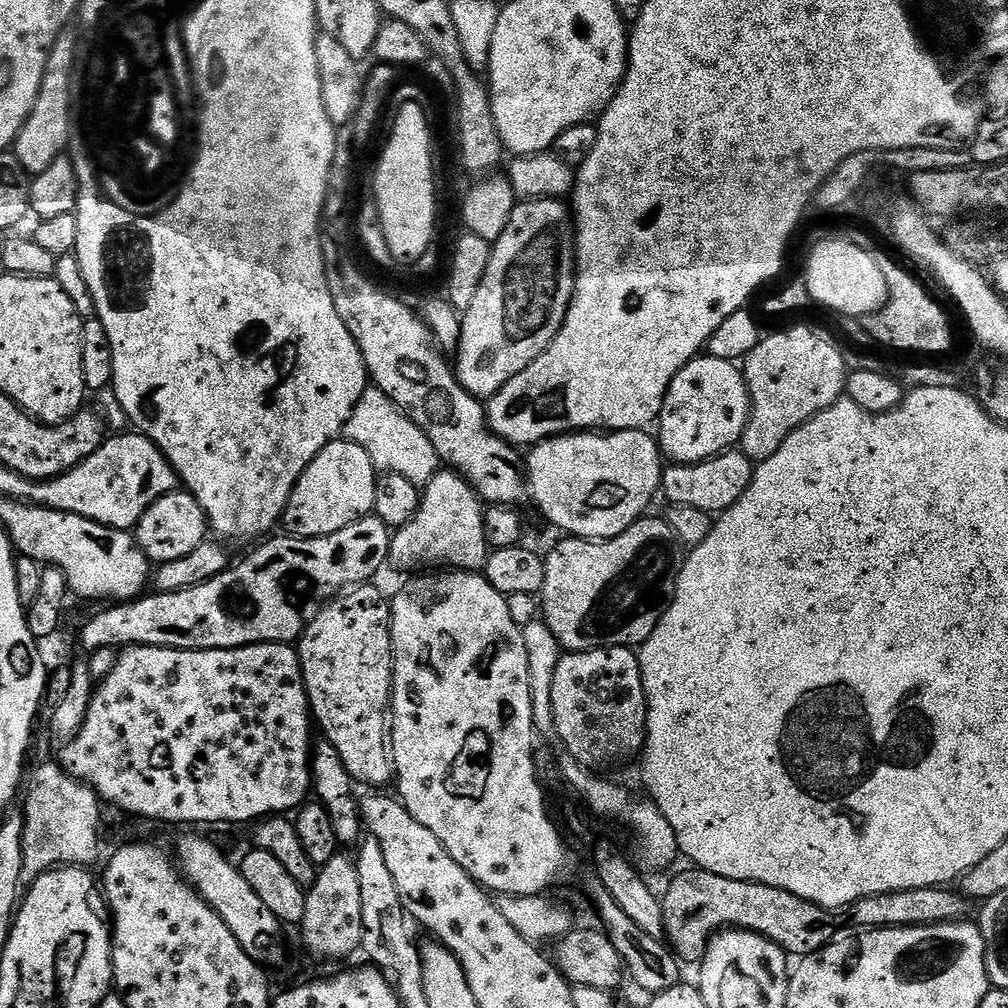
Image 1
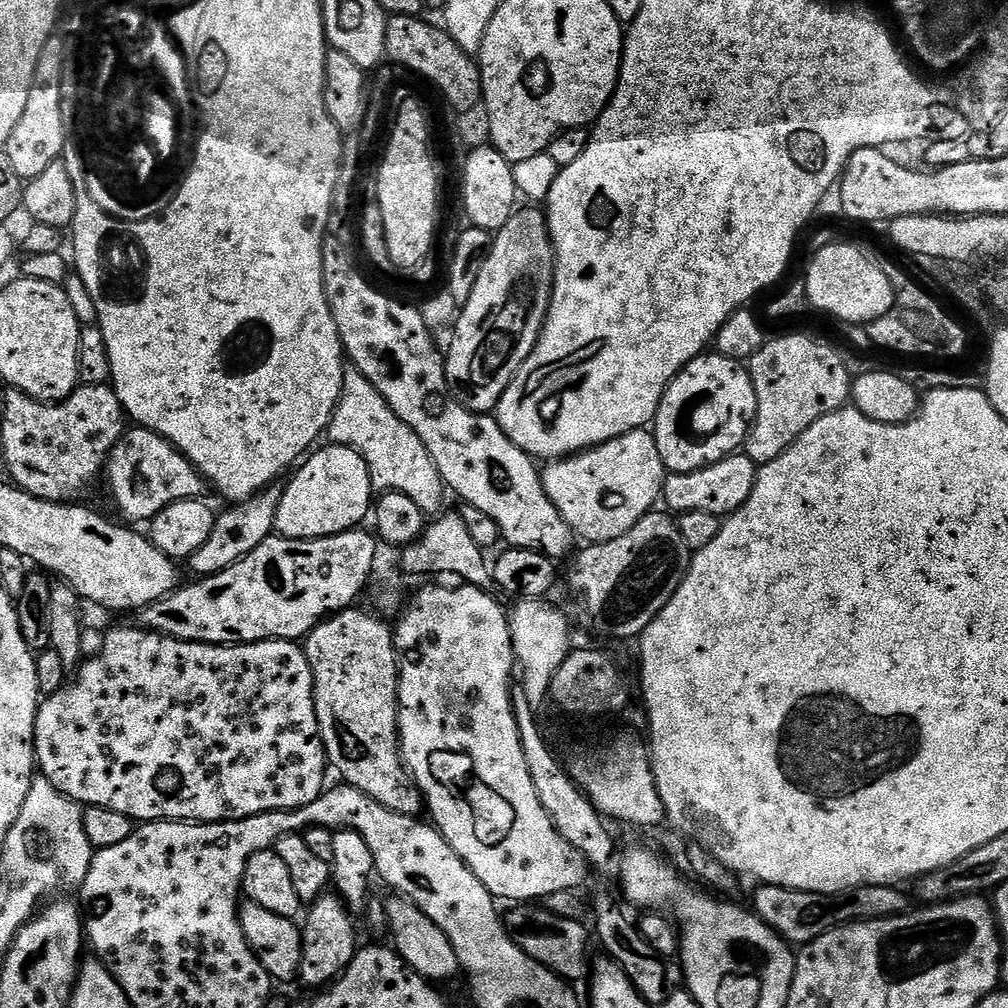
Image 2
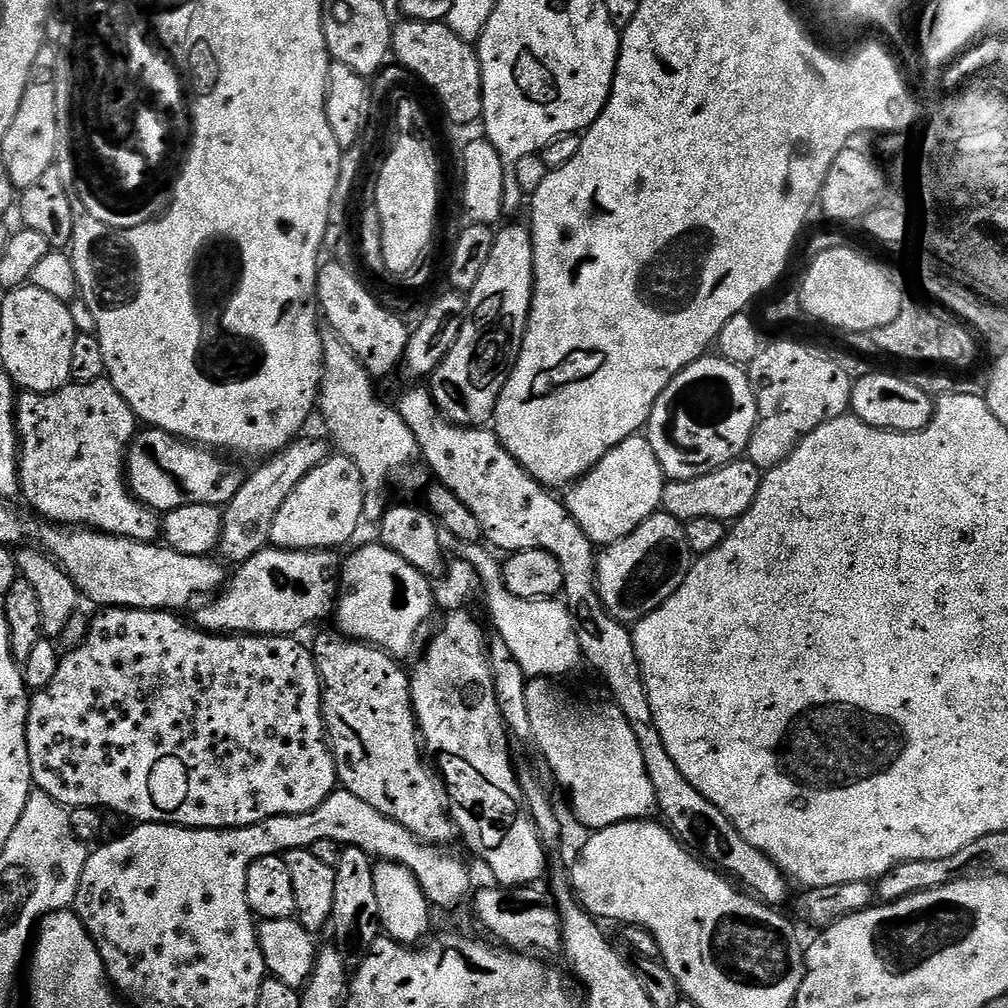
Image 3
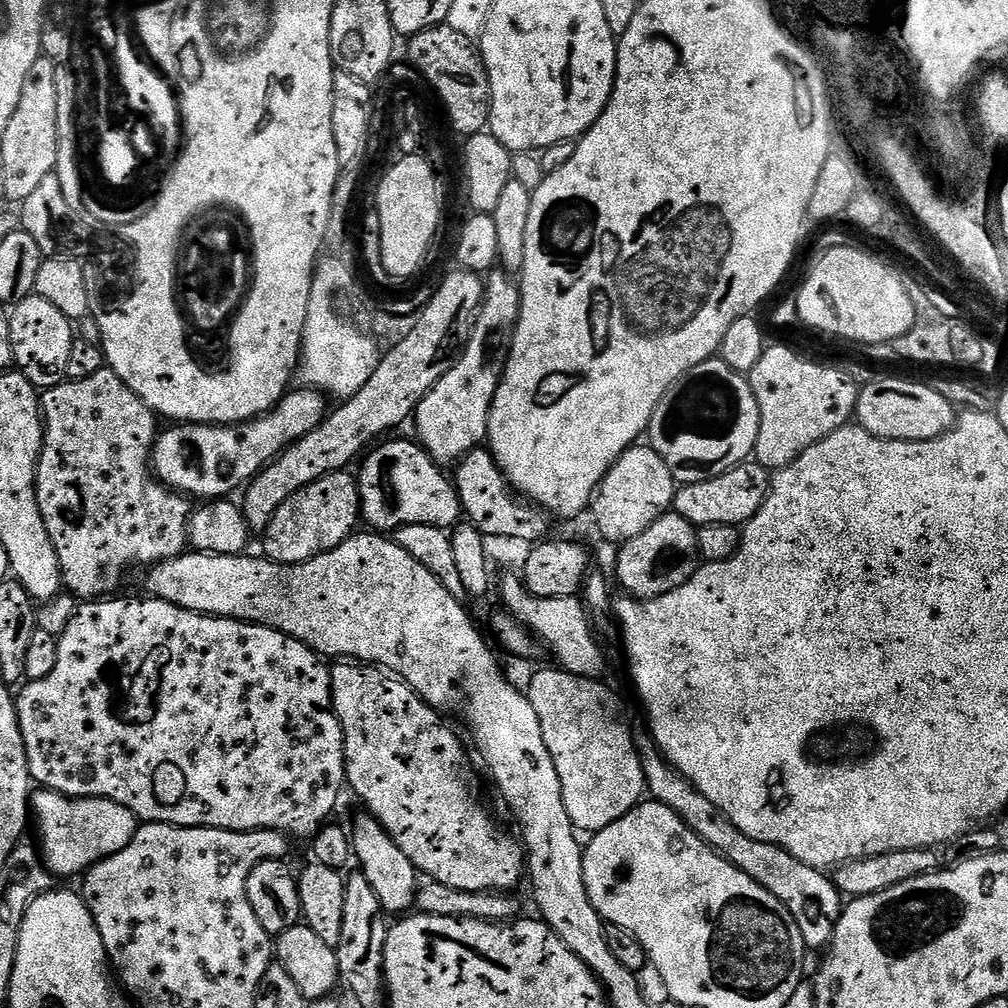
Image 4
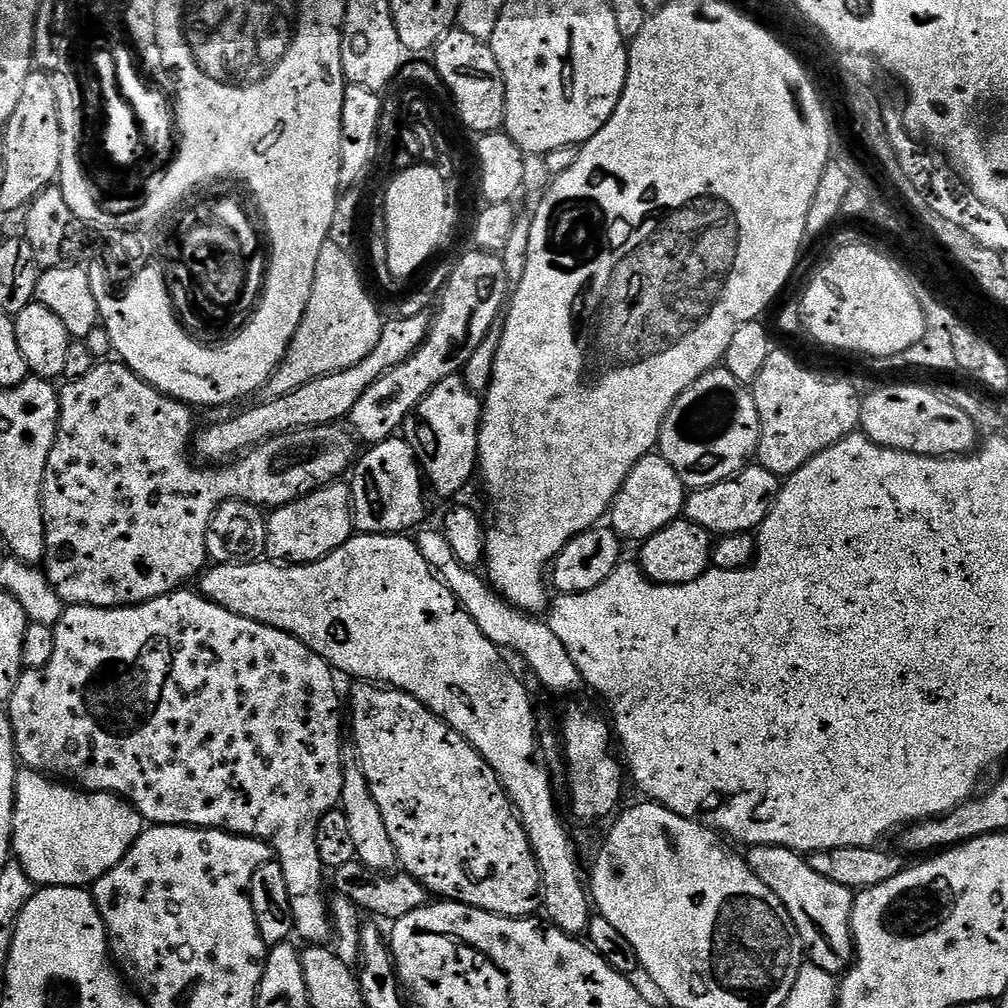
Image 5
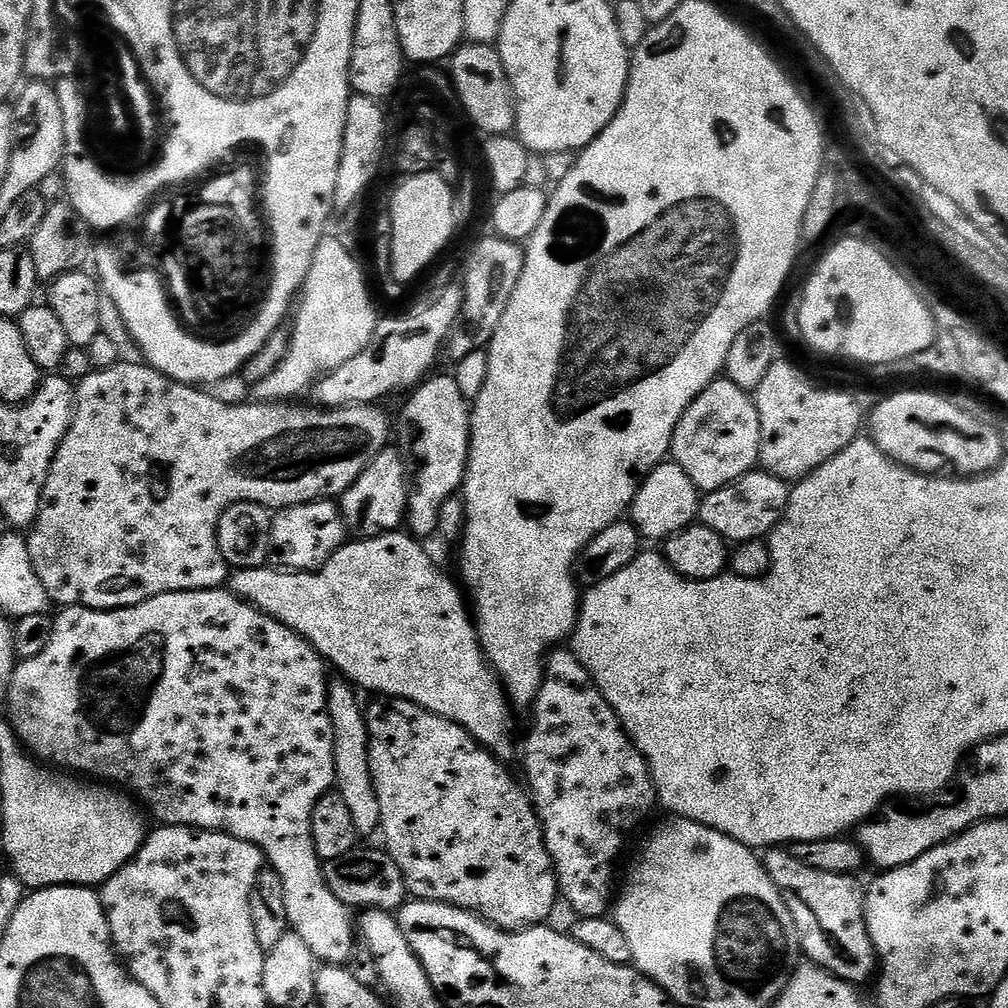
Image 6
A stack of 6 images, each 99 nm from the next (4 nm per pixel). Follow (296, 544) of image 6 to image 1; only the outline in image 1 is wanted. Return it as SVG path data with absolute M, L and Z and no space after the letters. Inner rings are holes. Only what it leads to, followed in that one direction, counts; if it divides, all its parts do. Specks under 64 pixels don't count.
M343 438L332 440L298 478L284 507L283 531L289 536L325 536L346 530L362 517L373 515L377 479L374 462L370 462L370 454L362 446Z

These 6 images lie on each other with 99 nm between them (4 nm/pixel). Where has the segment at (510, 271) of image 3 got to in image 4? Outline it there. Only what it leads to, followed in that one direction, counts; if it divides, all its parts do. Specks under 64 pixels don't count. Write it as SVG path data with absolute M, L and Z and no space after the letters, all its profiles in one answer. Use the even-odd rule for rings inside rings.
M501 275L487 277L484 303L464 351L457 356L456 365L422 398L414 413L419 443L441 466L455 465L488 439L492 400L504 378L504 367L520 320L520 284L511 275Z

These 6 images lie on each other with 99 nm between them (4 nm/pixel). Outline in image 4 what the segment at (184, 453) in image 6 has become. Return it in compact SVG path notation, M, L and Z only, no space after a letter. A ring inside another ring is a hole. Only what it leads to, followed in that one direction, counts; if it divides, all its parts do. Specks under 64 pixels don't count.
M105 366L98 374L94 374L94 378L82 378L81 380L68 380L63 384L47 389L42 396L42 419L44 421L44 445L40 451L40 460L36 463L36 497L38 498L38 510L42 510L42 518L46 522L46 530L50 534L50 542L54 542L54 550L58 554L58 562L62 570L62 578L64 579L64 588L67 589L71 595L77 598L104 598L119 586L120 580L116 575L123 570L124 567L132 568L135 564L144 564L143 566L151 566L160 564L164 560L172 560L176 556L181 555L189 547L188 542L188 522L190 519L189 501L185 499L181 493L171 489L166 484L160 483L159 479L154 475L153 465L150 463L152 459L152 450L158 435L158 417L153 412L150 406L146 406L146 402L142 402L142 398L138 398L138 394L134 394L134 390L130 390L130 386L126 386L126 382L122 382L122 378L118 378L118 374L114 374L111 368Z

